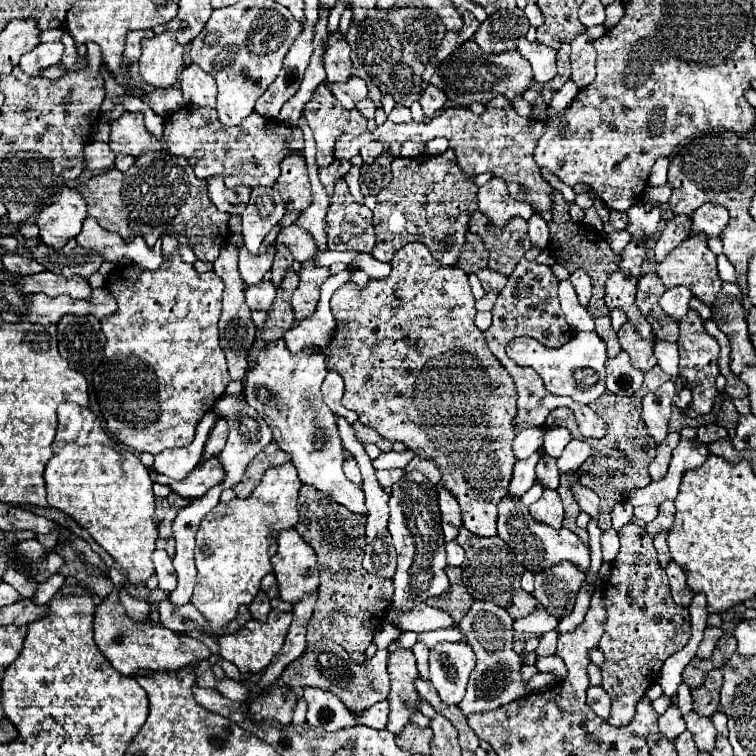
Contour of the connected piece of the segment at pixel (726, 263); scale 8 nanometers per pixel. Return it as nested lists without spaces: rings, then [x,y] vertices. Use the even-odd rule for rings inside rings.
[[[724,254],[718,256],[718,274],[720,274],[720,280],[724,280],[724,282],[736,282],[734,266],[730,264],[730,260]]]

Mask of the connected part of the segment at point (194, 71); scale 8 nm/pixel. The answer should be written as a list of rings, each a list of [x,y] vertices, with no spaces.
[[[190,64],[188,68],[184,68],[182,78],[180,78],[180,86],[184,92],[186,104],[216,108],[216,96],[218,96],[216,82],[200,66]]]

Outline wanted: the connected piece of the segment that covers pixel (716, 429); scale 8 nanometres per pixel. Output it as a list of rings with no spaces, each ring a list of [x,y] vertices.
[[[706,424],[706,426],[698,428],[698,436],[700,436],[700,440],[704,444],[708,444],[708,442],[714,442],[714,440],[724,438],[726,436],[726,430],[722,426],[718,426],[718,424]]]

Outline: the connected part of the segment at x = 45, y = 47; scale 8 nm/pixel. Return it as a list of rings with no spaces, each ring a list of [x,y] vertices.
[[[62,42],[38,44],[32,52],[22,56],[20,68],[24,68],[24,72],[28,72],[30,76],[38,76],[38,70],[60,64],[62,54],[64,54],[64,44]]]

